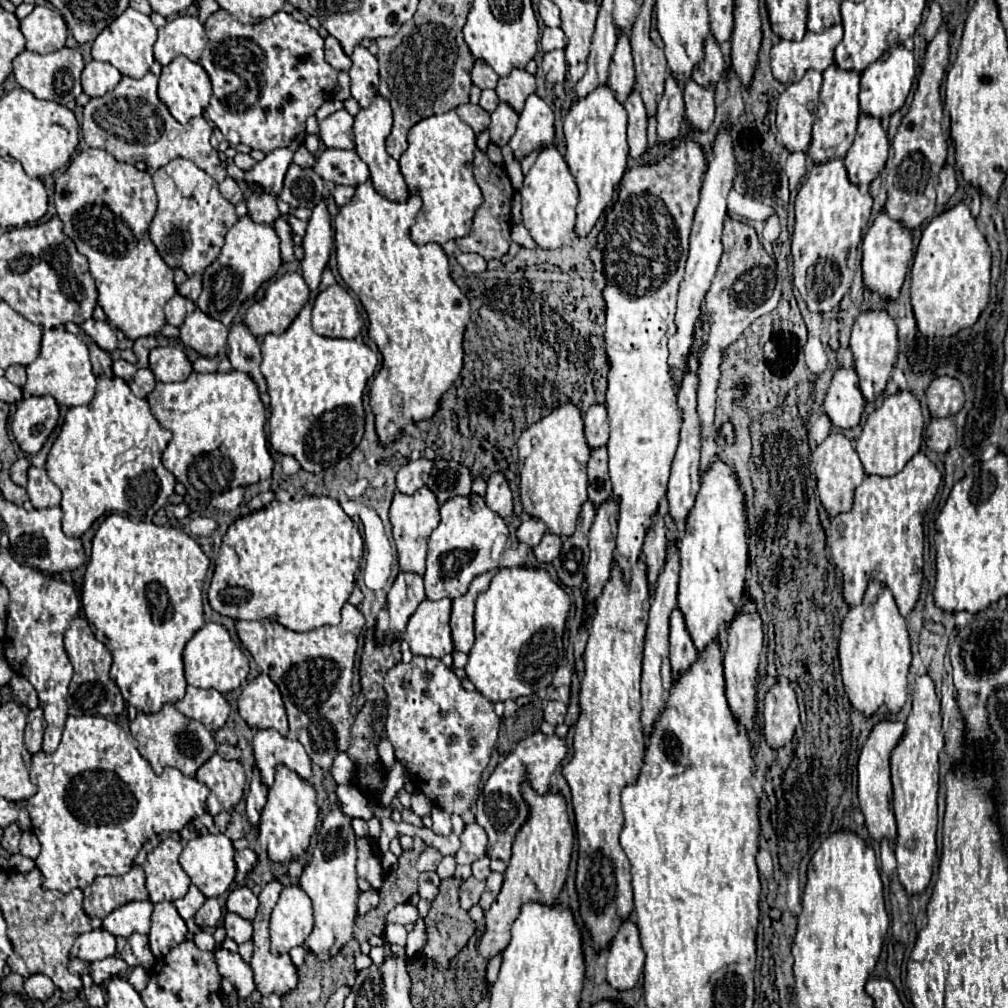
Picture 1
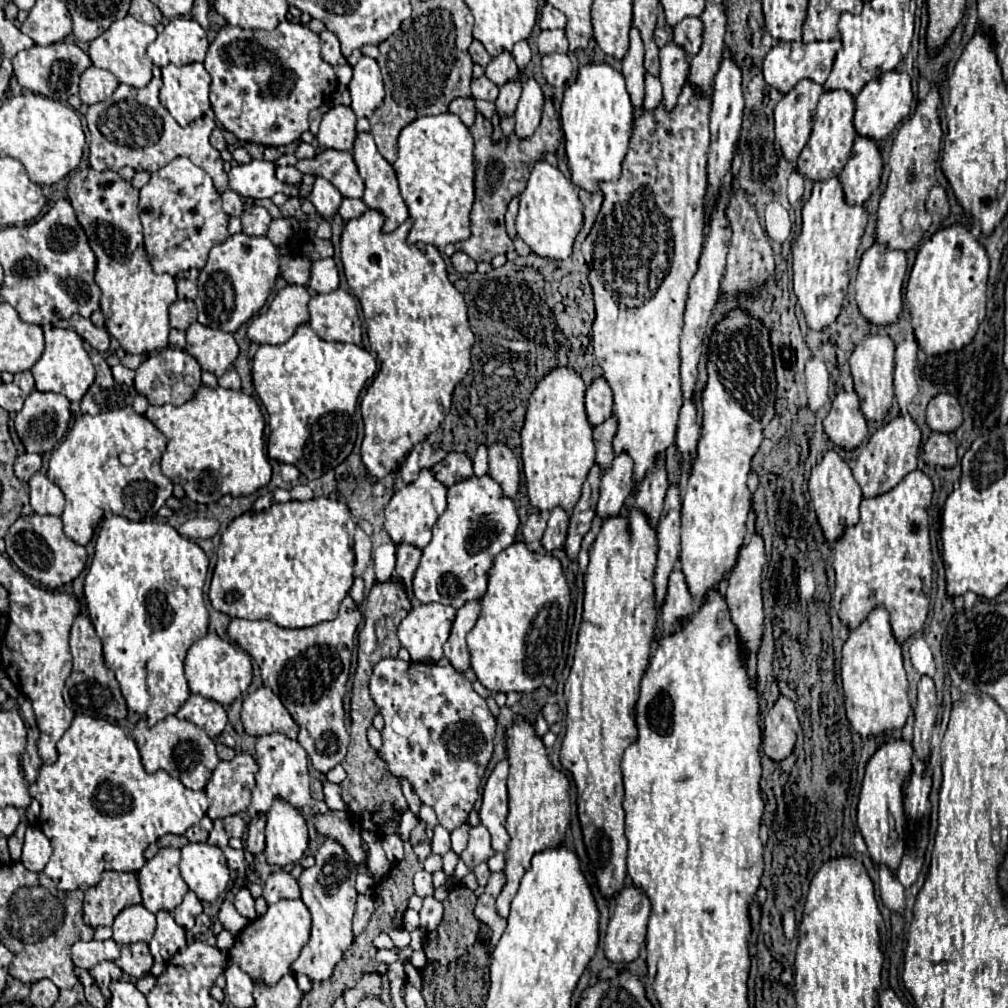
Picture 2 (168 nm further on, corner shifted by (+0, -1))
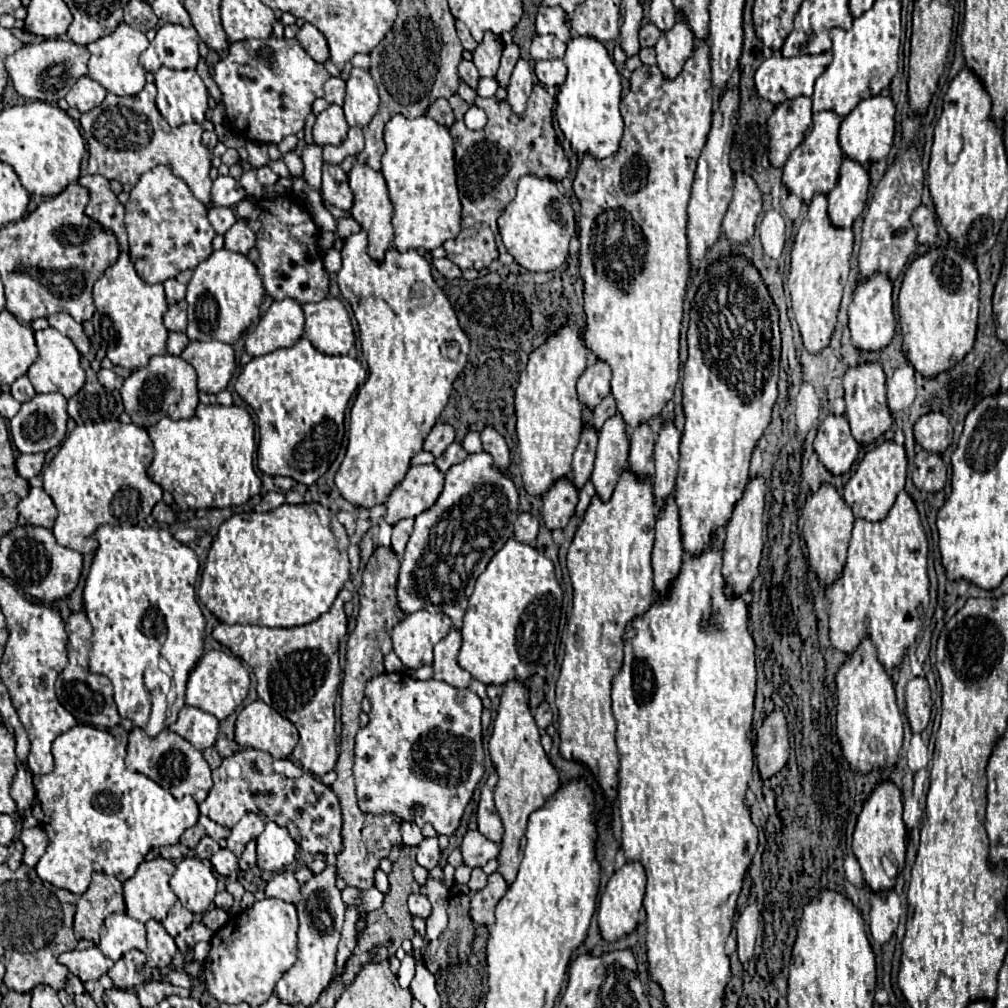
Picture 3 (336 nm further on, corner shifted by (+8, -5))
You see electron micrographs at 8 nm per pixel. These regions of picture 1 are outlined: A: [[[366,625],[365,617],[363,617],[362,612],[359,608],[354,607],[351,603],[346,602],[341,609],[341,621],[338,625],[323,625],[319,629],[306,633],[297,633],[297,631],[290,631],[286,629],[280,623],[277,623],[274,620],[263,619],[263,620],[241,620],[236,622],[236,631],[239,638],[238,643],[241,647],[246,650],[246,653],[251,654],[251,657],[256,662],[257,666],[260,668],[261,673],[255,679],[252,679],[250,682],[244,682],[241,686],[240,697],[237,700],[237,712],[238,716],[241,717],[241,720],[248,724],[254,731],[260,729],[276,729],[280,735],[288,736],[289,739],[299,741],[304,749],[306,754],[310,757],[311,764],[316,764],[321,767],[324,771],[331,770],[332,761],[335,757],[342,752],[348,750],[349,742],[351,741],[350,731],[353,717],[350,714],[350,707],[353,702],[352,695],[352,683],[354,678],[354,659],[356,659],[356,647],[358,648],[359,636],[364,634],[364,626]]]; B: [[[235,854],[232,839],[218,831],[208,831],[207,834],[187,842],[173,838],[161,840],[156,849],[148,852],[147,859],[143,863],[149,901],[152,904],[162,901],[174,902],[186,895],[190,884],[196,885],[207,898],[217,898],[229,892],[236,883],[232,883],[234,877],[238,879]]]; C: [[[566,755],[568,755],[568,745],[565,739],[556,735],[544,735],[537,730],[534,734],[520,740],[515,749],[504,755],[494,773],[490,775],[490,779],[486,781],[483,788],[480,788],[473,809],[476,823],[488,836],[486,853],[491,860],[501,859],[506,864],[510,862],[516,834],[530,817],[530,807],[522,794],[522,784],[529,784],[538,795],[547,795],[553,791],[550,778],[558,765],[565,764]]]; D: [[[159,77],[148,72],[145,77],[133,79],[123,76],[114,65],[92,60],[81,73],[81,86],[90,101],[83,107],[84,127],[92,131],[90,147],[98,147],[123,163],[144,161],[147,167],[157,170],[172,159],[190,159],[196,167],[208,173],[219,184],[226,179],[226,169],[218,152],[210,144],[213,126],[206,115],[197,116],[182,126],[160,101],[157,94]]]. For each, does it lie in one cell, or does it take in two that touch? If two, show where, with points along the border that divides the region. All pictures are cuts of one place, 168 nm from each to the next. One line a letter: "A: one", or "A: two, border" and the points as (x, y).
A: two, border (261, 672), (264, 672), (271, 679), (281, 695), (288, 723), (287, 735)
B: two, border (185, 842), (178, 861), (191, 883)
C: one
D: two, border (123, 76), (113, 89), (103, 95), (90, 98)

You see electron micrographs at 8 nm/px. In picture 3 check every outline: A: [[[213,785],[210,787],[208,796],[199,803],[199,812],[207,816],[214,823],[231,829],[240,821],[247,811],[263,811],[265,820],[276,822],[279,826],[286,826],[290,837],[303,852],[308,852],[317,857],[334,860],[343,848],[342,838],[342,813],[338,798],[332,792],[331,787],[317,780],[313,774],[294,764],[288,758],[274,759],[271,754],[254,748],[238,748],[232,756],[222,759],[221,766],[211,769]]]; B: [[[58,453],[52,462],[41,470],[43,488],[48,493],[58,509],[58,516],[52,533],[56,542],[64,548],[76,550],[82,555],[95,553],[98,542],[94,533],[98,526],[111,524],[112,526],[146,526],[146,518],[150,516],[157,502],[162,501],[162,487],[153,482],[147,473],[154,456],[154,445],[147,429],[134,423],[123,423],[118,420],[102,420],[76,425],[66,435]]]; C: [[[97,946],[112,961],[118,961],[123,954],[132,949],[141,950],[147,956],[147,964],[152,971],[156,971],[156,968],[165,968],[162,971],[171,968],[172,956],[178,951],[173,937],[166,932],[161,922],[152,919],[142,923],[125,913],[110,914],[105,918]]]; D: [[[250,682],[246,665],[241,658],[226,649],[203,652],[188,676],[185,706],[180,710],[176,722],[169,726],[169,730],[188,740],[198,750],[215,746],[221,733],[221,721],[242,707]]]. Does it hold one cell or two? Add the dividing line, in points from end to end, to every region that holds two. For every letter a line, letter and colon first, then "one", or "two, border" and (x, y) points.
A: one
B: one
C: two, border (145, 923), (146, 948), (144, 952)
D: two, border (185, 705), (199, 707), (211, 713), (220, 721)

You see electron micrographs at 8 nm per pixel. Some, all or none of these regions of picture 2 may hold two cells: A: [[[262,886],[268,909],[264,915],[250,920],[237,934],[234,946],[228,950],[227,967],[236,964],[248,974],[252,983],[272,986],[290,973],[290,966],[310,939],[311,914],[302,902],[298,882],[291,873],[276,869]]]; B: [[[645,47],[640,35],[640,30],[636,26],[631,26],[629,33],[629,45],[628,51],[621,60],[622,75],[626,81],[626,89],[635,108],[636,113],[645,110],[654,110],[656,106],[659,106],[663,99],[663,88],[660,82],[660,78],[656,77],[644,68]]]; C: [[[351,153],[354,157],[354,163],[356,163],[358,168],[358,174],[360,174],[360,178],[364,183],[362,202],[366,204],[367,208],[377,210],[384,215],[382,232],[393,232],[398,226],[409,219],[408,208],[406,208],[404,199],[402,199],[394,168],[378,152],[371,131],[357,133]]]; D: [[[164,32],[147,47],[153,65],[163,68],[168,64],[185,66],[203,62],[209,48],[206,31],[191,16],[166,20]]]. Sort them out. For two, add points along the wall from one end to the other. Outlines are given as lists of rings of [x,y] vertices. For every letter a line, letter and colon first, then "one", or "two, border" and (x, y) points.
A: two, border (300, 899), (283, 898), (268, 904)
B: two, border (645, 71), (643, 74), (643, 108)
C: one
D: one

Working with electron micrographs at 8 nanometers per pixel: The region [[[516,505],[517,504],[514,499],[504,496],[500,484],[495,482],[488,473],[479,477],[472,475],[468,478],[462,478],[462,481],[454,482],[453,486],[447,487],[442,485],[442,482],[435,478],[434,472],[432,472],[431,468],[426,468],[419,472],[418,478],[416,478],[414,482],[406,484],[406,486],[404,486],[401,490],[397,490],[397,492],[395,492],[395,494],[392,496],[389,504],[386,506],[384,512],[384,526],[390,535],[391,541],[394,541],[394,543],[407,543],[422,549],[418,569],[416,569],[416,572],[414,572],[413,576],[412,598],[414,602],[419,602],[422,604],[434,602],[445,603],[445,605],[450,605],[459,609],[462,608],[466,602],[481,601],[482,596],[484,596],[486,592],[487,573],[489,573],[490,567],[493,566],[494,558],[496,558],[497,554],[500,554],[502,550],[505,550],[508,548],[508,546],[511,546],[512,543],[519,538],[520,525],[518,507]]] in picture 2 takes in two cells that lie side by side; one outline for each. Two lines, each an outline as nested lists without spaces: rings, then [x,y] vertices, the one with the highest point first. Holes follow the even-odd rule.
[[[431,468],[422,469],[418,478],[397,490],[386,506],[384,526],[391,541],[407,543],[423,549],[432,539],[432,528],[447,508],[448,487],[435,478]]]
[[[486,473],[483,476],[469,476],[448,487],[447,508],[432,528],[432,539],[422,549],[418,569],[413,576],[412,598],[422,604],[445,603],[462,608],[466,602],[481,601],[487,587],[487,573],[494,558],[502,550],[518,540],[520,525],[518,507],[514,499],[503,494],[502,487]]]

